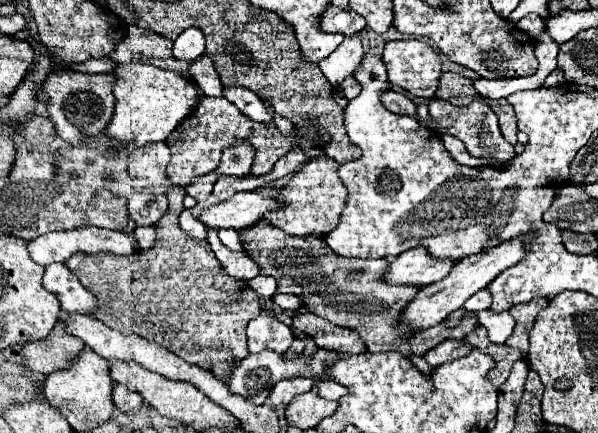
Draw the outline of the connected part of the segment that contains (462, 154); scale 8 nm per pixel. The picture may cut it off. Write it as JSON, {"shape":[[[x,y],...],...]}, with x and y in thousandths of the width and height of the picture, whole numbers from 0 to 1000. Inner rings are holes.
{"shape":[[[734,312],[734,321],[741,321],[744,344],[751,349],[751,358],[754,358],[768,381],[781,381],[781,386],[804,386],[804,381],[811,381],[808,367],[784,363],[778,335],[771,335],[771,326],[764,326],[764,316],[754,316],[754,312]]]}

